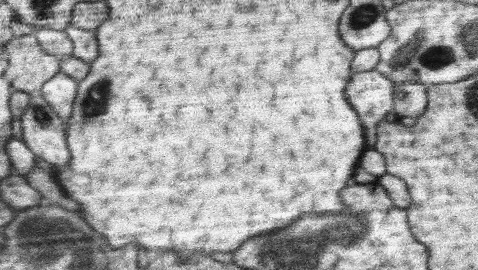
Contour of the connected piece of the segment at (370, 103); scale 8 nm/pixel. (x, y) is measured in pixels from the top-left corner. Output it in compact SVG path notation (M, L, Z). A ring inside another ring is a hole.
M373 69L355 73L345 88L346 98L357 111L364 128L365 151L374 149L375 127L394 108L394 85L390 78Z

